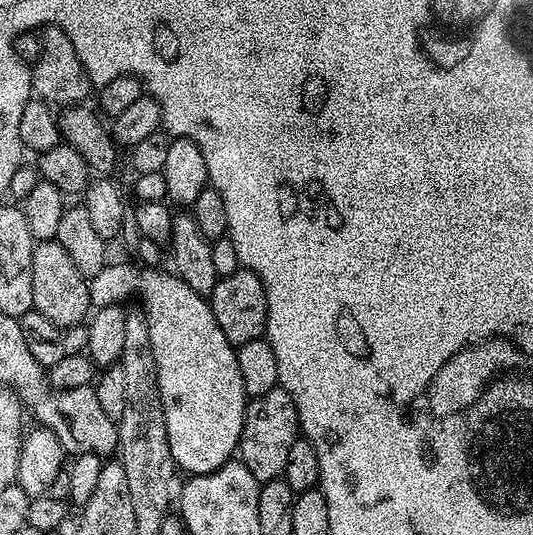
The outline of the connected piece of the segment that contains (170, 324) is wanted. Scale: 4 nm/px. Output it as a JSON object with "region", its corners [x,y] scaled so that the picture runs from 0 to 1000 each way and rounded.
{"region":[[[221,490],[216,497],[214,492],[203,493],[178,520],[167,521],[169,563],[178,574],[220,572],[242,566],[242,557],[250,550],[259,550],[261,561],[266,563],[263,578],[278,598],[278,630],[285,634],[285,665],[293,665],[293,703],[296,705],[300,755],[308,755],[308,793],[315,800],[315,837],[323,837],[326,869],[336,880],[351,879],[347,884],[356,890],[405,882],[422,864],[433,862],[441,854],[450,807],[458,800],[465,740],[458,733],[458,710],[450,710],[450,680],[443,680],[445,652],[432,641],[428,628],[420,628],[420,621],[413,621],[413,606],[405,606],[405,591],[398,591],[394,566],[381,551],[360,546],[360,538],[353,538],[353,531],[345,531],[345,523],[338,523],[332,512],[325,508],[310,512],[310,503],[304,501],[268,501],[259,493],[250,495],[242,497],[236,490]]]}

